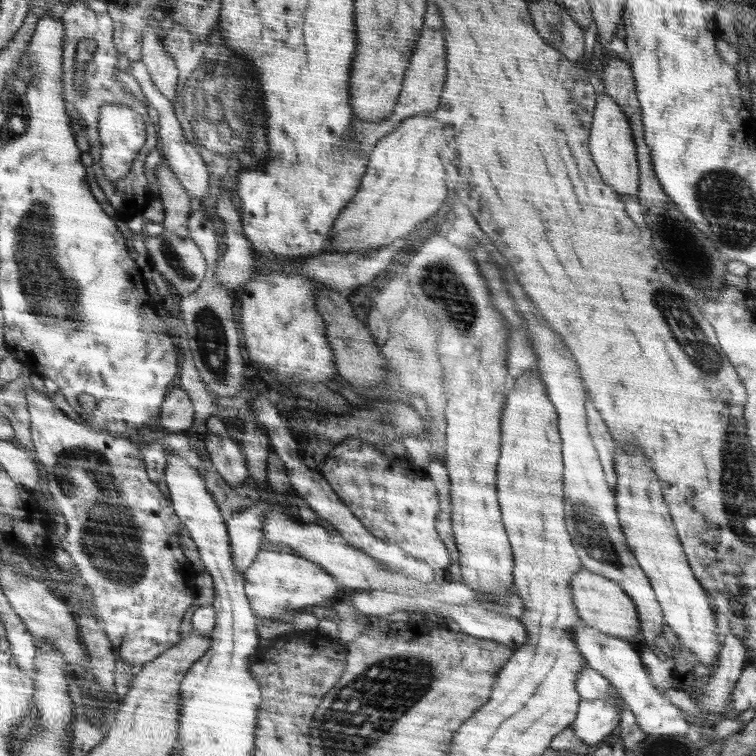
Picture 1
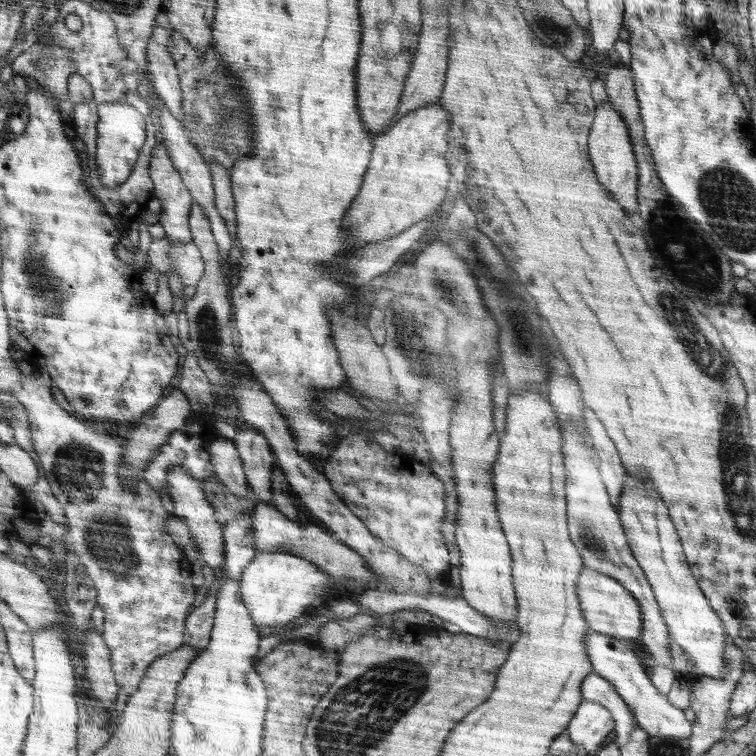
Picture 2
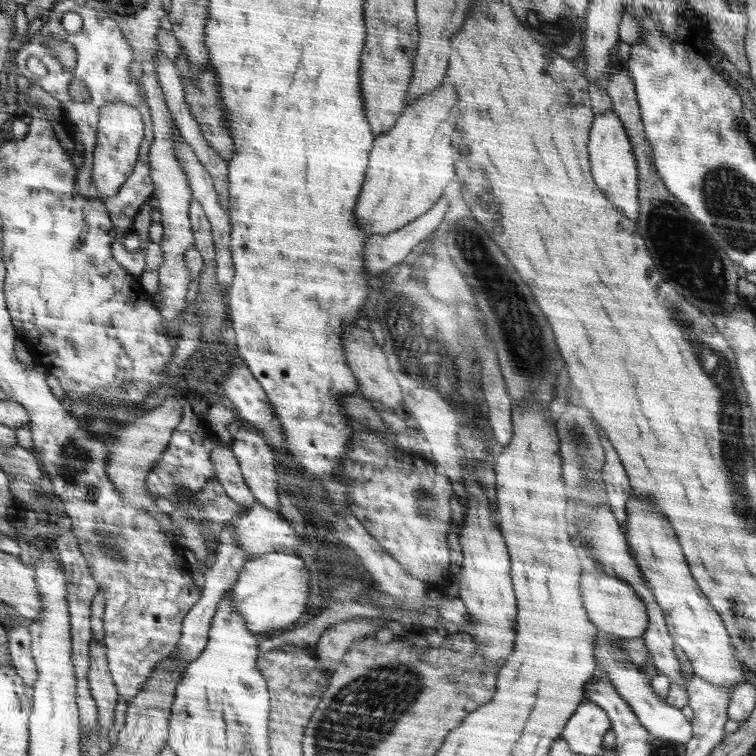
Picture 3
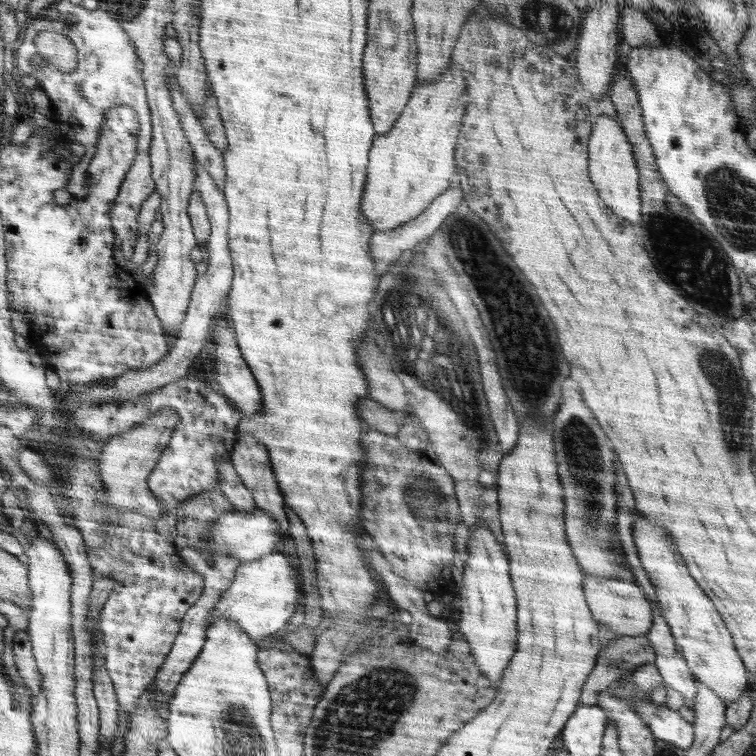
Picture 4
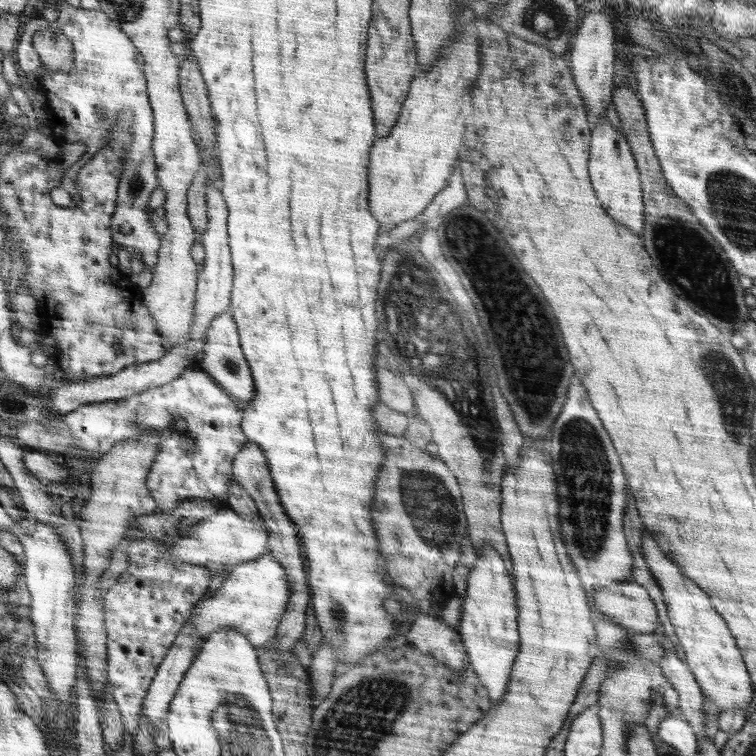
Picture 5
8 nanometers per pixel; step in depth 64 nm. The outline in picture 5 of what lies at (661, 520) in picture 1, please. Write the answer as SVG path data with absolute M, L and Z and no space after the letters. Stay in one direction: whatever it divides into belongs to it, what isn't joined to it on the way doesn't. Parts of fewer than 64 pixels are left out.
M642 536L642 549L644 559L663 592L669 616L667 620L672 623L682 645L685 662L701 685L702 692L710 698L711 708L720 712L736 711L736 708L748 710L750 698L754 696L754 688L750 688L753 680L750 680L749 670L742 662L741 648L729 630L728 622L713 608L708 594L688 580L685 573L677 568L678 564L662 552L661 545L652 540L652 536Z

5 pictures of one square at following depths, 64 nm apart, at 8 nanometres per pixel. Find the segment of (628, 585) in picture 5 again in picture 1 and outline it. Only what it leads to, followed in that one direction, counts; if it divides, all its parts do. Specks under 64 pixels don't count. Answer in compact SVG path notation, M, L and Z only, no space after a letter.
M583 569L575 576L571 590L573 590L573 601L579 610L578 615L586 625L597 628L603 634L634 642L637 628L641 624L638 618L639 612L635 602L617 582L601 576L600 573Z

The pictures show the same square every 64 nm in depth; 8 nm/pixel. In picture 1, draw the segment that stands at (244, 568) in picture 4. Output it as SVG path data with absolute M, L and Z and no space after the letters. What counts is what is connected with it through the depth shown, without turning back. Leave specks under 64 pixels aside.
M263 542L252 565L243 573L245 596L249 598L254 617L270 622L280 621L288 614L298 614L302 608L328 600L336 594L336 582L319 564L294 554L288 546Z

